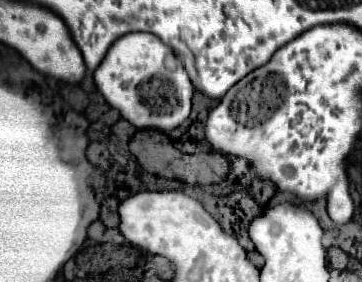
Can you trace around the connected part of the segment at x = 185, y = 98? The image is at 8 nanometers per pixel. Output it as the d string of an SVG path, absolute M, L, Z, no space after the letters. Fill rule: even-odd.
M149 32L121 36L95 70L93 78L105 100L137 128L157 128L163 132L179 126L191 112L191 82L177 82L177 74L187 74L181 60ZM157 80L157 82L155 82Z

